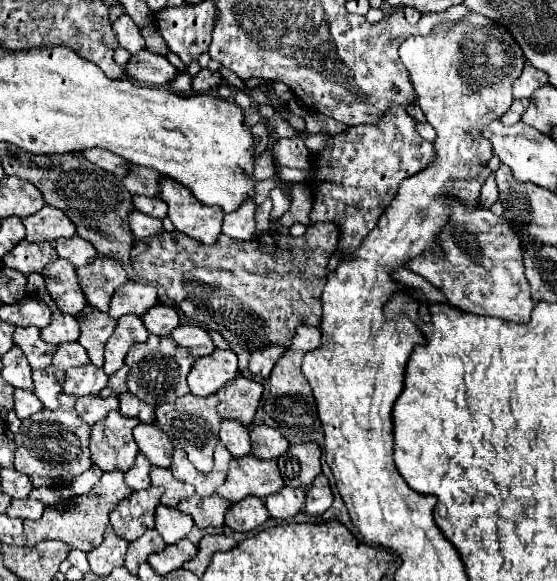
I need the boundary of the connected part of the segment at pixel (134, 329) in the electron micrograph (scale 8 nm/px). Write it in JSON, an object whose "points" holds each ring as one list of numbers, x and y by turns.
{"points":[[127,314,127,316,119,318,119,324,117,324,115,332,111,334,111,338,105,344,103,370,107,374,115,374,123,366,123,358,129,352,129,348,137,342,147,340,147,336,149,336,149,332,145,330,139,316]]}

